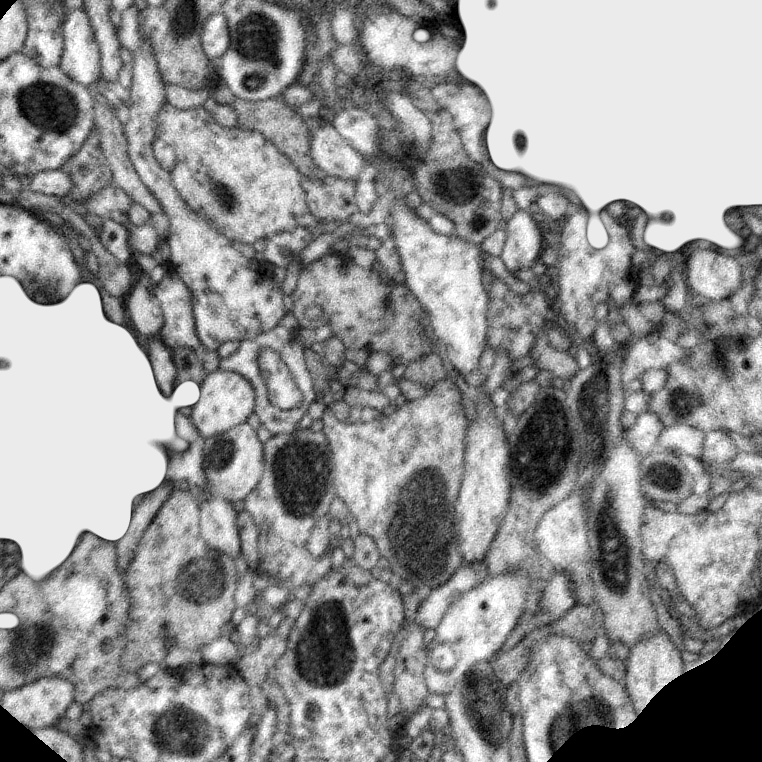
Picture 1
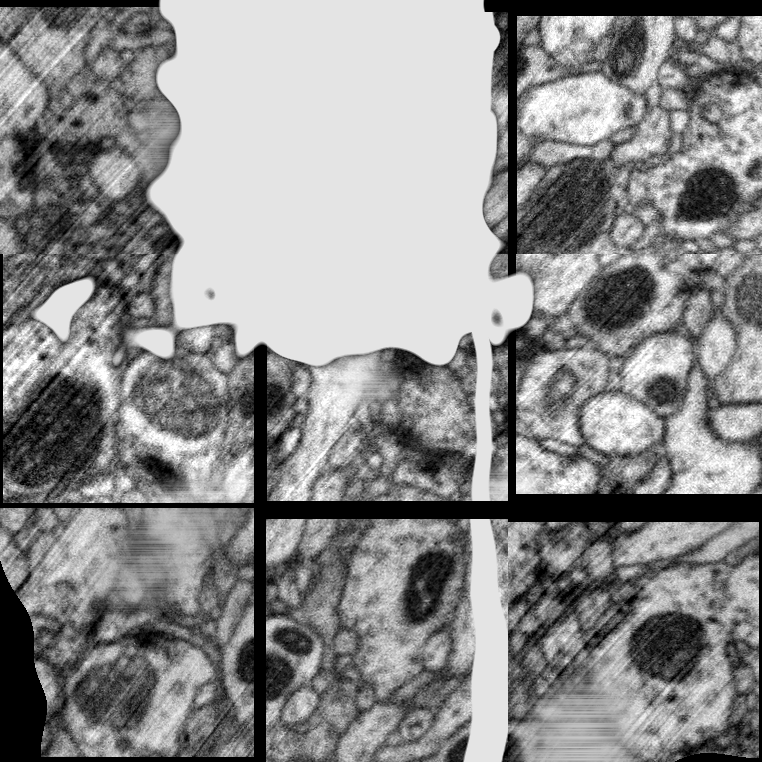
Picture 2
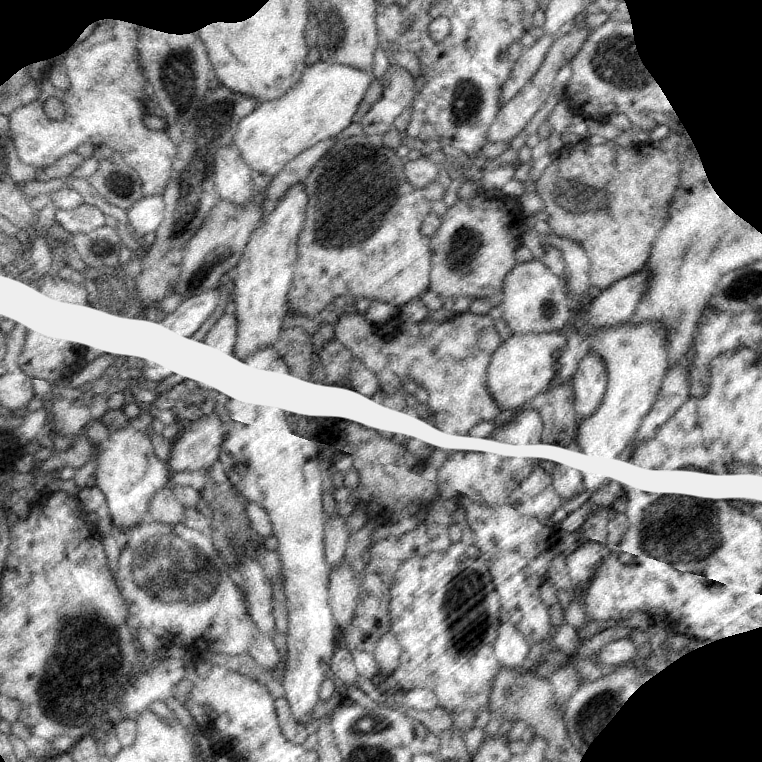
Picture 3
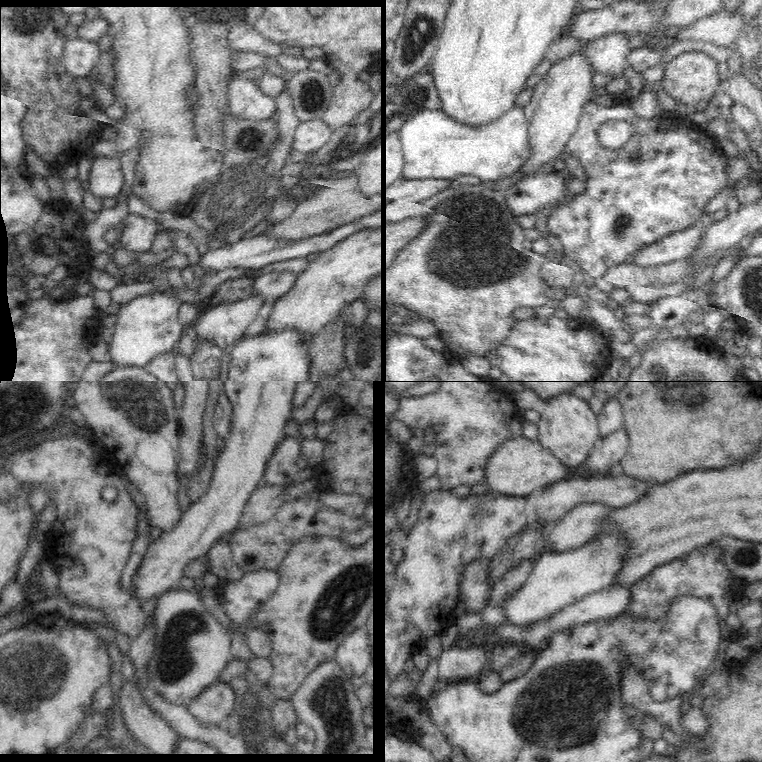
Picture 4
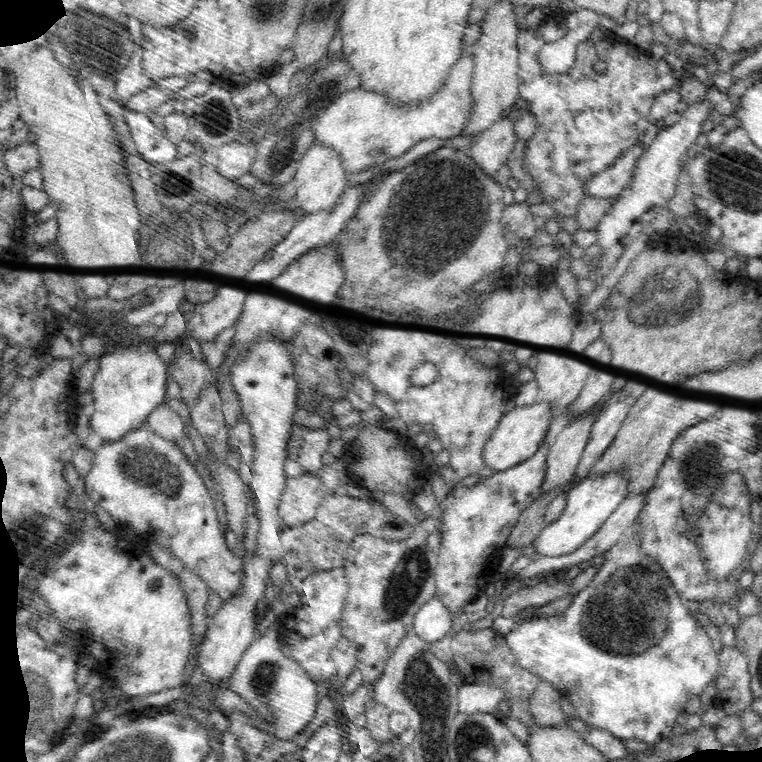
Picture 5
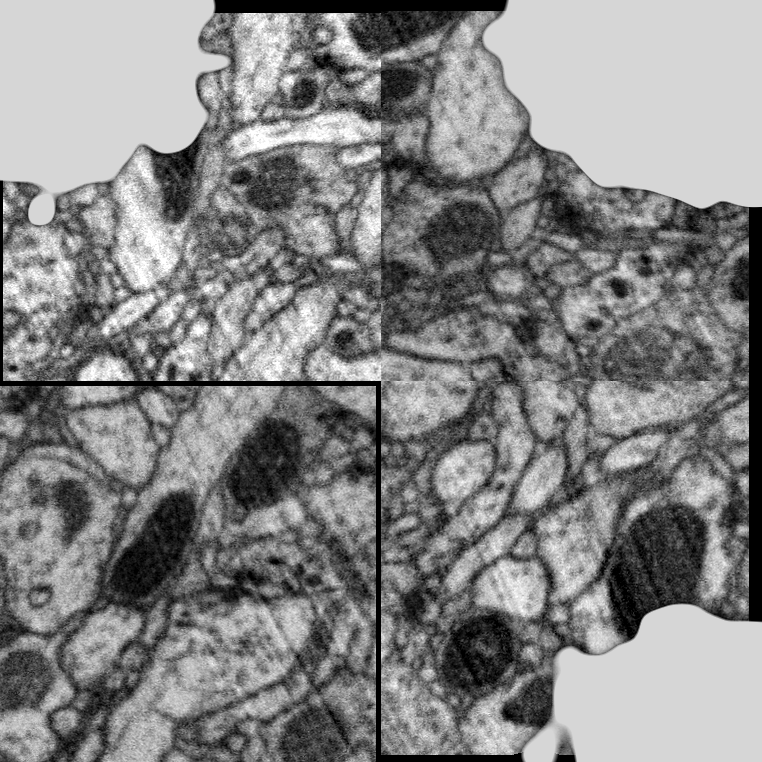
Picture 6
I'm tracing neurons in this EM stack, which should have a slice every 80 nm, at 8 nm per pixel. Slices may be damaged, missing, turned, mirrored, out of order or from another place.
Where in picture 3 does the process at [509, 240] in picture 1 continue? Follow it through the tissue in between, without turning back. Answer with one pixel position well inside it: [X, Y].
[199, 446]

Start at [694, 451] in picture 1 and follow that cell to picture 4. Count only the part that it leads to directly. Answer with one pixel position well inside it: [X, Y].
[246, 101]

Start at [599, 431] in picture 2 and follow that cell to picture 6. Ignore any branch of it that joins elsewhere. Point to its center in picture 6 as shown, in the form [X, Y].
[460, 474]

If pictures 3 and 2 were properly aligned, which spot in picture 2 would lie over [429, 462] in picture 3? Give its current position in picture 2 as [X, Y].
[498, 441]

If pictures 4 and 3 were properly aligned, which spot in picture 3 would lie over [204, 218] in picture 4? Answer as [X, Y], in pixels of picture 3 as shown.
[100, 364]

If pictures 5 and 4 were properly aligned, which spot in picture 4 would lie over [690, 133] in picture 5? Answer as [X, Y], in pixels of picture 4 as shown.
[736, 234]

